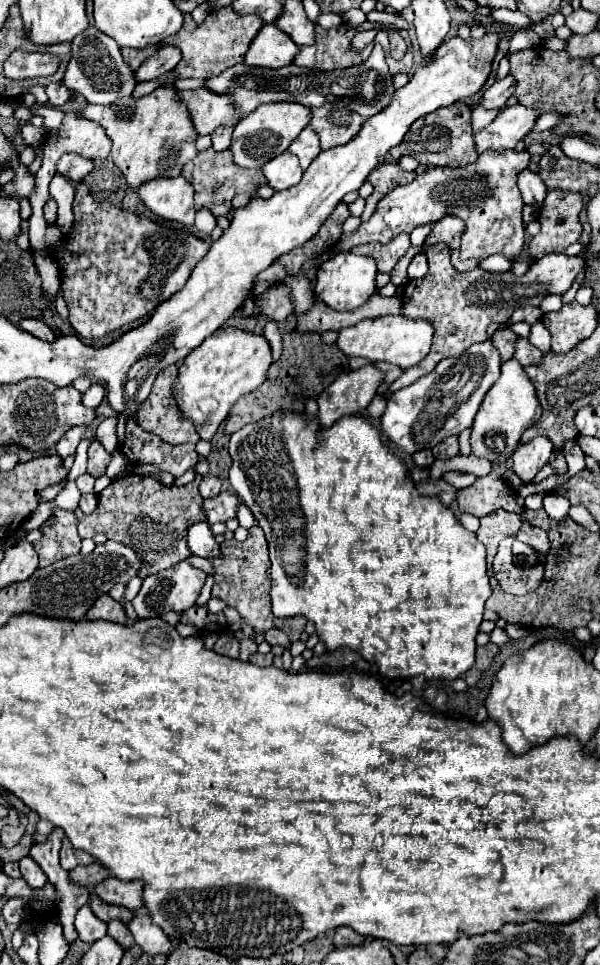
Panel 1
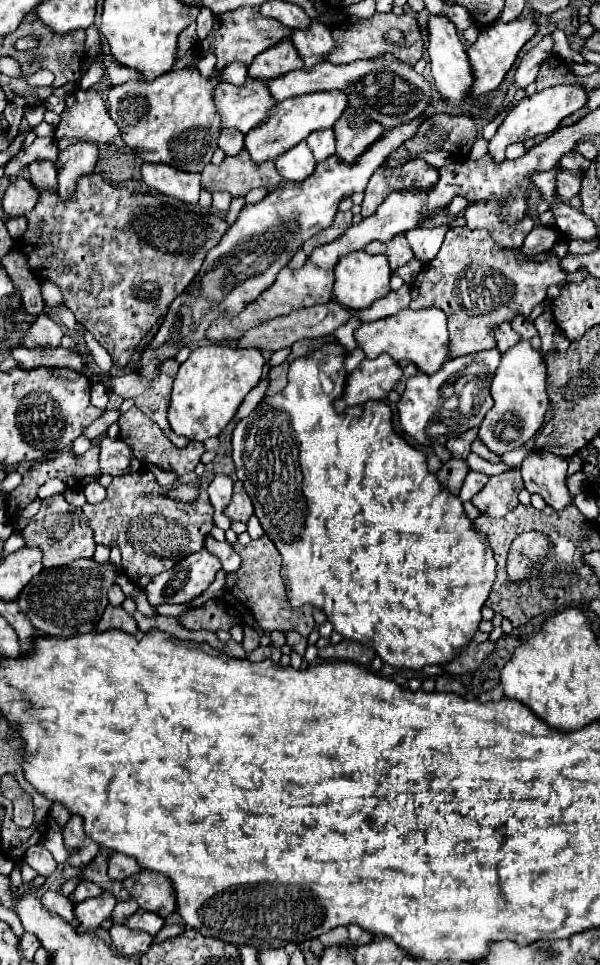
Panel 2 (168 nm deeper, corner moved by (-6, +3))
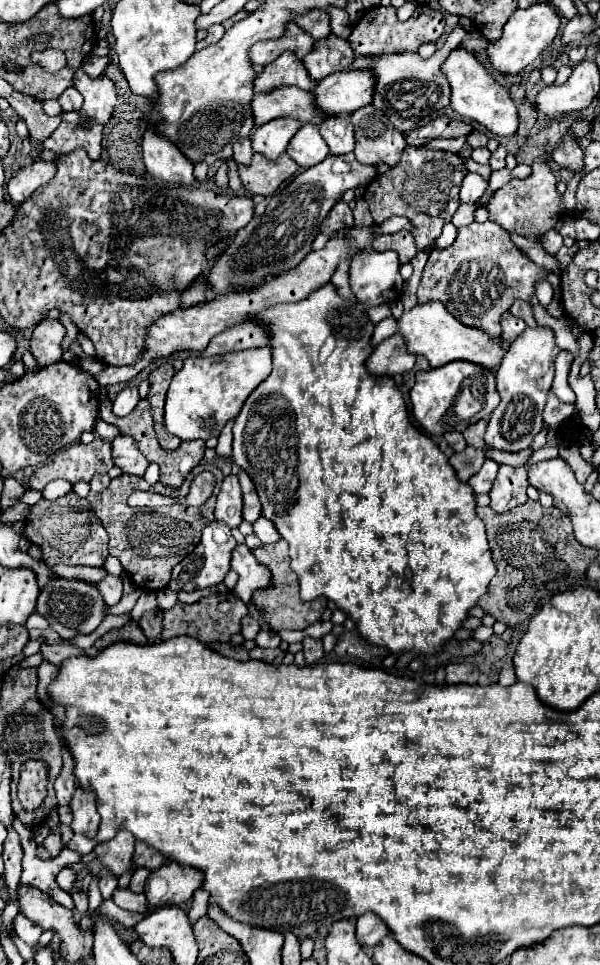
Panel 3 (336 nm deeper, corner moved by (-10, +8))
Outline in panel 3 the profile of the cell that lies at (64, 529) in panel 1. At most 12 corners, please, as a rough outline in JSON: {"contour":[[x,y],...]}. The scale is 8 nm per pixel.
{"contour":[[72,490],[40,500],[24,532],[48,566],[102,566],[106,530]]}

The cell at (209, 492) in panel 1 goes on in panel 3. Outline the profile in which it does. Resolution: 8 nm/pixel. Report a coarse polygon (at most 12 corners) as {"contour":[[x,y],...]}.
{"contour":[[234,474],[224,476],[216,498],[216,520],[238,528],[242,492]]}

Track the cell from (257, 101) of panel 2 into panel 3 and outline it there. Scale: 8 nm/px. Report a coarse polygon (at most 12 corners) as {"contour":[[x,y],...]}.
{"contour":[[280,86],[252,98],[254,126],[274,118],[320,124],[310,92]]}

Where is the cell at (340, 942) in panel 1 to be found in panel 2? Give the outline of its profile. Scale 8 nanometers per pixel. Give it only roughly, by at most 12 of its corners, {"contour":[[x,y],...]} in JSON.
{"contour":[[350,925],[350,945],[368,945],[374,935]]}

